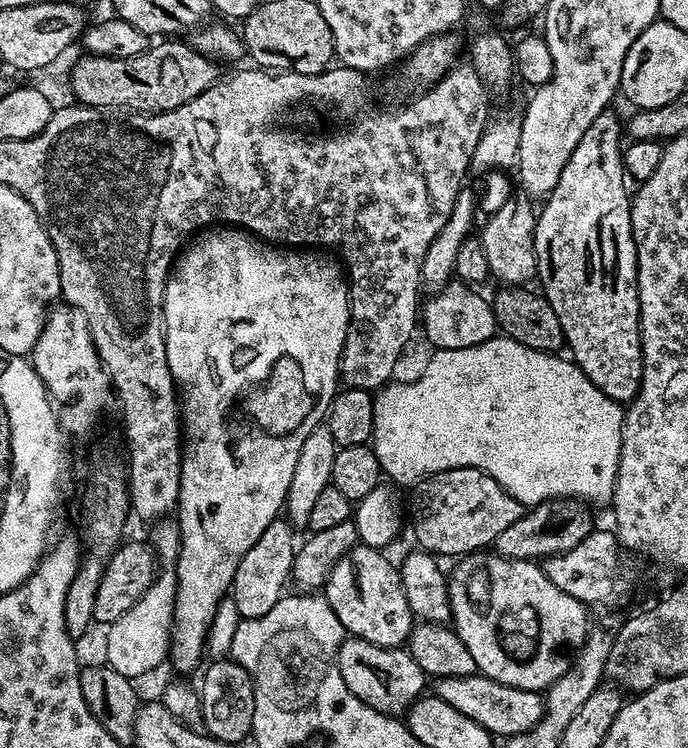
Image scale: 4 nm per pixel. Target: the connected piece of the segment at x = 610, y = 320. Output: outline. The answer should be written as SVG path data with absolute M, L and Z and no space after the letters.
M612 110L590 122L578 146L574 146L558 186L535 217L533 242L539 287L554 306L558 322L562 322L571 359L602 394L611 400L631 402L642 382L644 355L640 345L632 196L620 136L622 140L622 120Z

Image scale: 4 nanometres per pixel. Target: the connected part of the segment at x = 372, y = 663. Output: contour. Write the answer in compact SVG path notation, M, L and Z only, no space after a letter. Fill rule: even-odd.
M348 636L340 643L336 661L342 682L346 682L350 694L387 716L403 717L414 701L425 695L424 671L418 662L414 662L407 647L383 648L357 636Z

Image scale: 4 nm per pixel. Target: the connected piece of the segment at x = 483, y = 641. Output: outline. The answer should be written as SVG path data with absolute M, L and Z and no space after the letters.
M481 550L457 559L455 564L456 569L450 572L448 576L448 593L450 594L450 606L452 607L451 623L462 638L462 642L466 642L466 650L470 650L470 654L474 654L474 662L479 675L494 678L506 686L514 686L522 690L539 693L543 693L555 680L562 678L562 674L566 674L566 670L575 660L576 653L579 652L590 631L590 625L588 625L589 609L585 604L578 598L570 598L570 594L564 593L563 590L558 590L558 586L554 586L554 582L550 582L550 578L544 572L543 567L539 563L530 560L511 560L505 556L497 556L491 551Z

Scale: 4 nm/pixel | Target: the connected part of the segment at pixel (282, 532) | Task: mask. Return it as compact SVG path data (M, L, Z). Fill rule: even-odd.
M278 518L262 530L262 538L246 550L242 562L238 562L238 570L232 579L230 597L237 604L238 614L241 620L260 618L265 616L285 595L292 571L292 557L294 555L294 543L292 544L293 525L287 519Z

